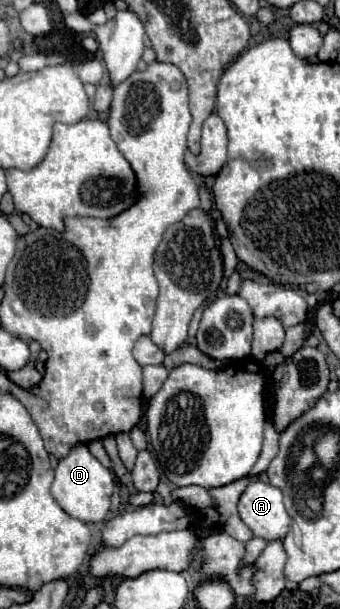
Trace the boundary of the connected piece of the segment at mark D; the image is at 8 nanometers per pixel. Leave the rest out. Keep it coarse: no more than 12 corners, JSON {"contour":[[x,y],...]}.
{"contour":[[86,444],[56,466],[52,496],[82,522],[110,510],[112,470]]}

